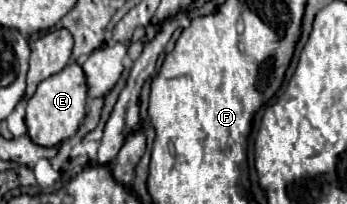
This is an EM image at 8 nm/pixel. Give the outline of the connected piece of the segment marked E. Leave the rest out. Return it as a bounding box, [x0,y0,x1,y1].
[26,63,88,147]

